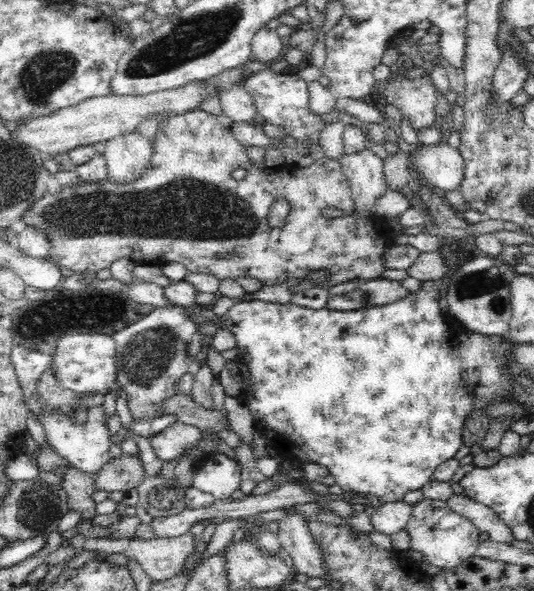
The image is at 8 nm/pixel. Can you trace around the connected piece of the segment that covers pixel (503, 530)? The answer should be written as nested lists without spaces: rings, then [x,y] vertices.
[[[455,493],[447,499],[447,504],[450,509],[471,521],[485,538],[506,544],[516,540],[512,536],[510,528],[487,505],[482,505],[480,502],[474,501],[474,499],[470,499],[467,495]]]

